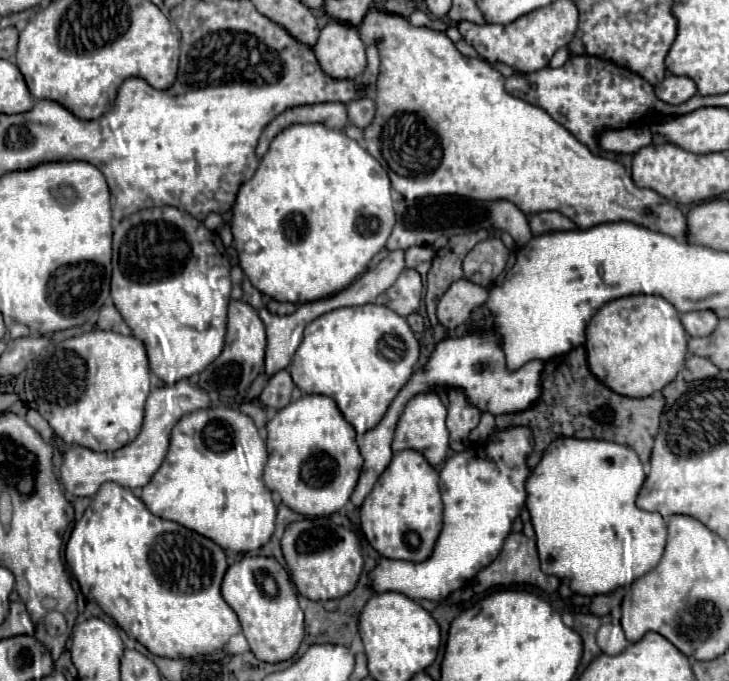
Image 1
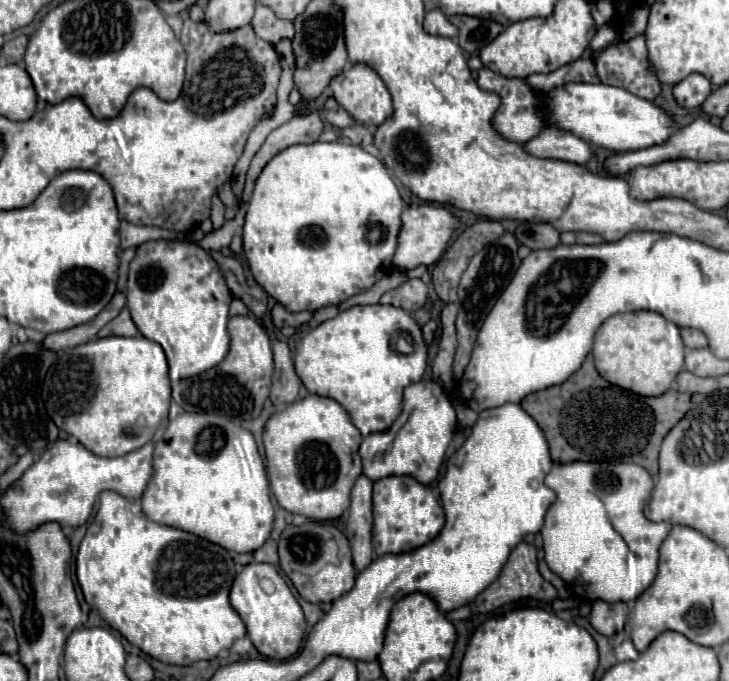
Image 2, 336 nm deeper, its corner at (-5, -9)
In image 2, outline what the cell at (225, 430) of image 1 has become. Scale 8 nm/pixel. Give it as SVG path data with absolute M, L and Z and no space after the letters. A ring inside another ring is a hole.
M182 413L156 443L152 465L154 475L142 495L142 511L150 521L194 533L236 553L256 551L270 537L274 507L250 431L224 417Z

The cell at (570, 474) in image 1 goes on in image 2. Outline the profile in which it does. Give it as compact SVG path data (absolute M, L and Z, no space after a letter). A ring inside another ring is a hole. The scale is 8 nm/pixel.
M575 461L566 464L555 463L546 475L544 483L556 493L556 500L546 512L546 519L540 531L543 539L544 560L548 563L550 571L562 577L566 584L574 589L575 596L590 602L602 599L608 603L628 603L635 600L644 589L648 589L648 585L654 581L658 571L658 549L662 541L666 539L668 531L672 531L674 527L672 523L654 523L646 519L648 503L658 483L658 473L650 475L644 467L636 463Z

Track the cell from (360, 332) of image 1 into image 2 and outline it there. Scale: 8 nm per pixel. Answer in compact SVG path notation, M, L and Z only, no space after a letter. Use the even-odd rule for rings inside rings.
M362 305L338 313L334 319L320 323L312 329L296 349L294 367L310 393L332 397L350 413L352 423L362 435L386 431L400 413L404 387L422 379L426 371L426 343L422 339L420 325L410 313L394 305Z

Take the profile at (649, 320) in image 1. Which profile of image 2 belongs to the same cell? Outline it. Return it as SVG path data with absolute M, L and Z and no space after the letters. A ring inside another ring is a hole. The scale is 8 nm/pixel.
M654 311L618 313L608 317L594 337L594 365L598 373L612 385L638 395L656 397L670 389L672 381L684 365L684 343L672 321L666 321Z

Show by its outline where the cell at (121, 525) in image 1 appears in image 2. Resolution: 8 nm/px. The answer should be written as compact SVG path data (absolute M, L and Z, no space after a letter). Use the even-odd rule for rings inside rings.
M114 491L100 493L98 513L88 525L76 555L76 575L92 610L97 611L110 628L120 631L132 645L158 661L192 665L194 661L216 657L222 649L230 649L234 639L246 635L244 621L228 603L228 587L236 577L234 561L228 557L228 551L206 539L202 545L202 539L192 533L146 519L142 511L136 511L128 499Z

